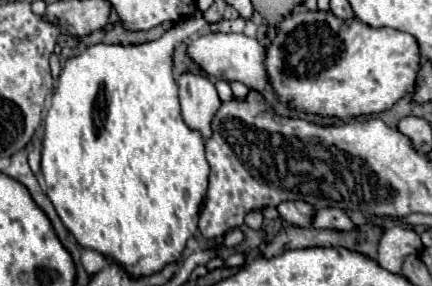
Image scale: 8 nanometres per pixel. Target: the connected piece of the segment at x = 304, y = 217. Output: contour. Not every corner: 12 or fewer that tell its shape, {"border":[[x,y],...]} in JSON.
{"border":[[282,202],[280,218],[300,228],[312,226],[316,208]]}

